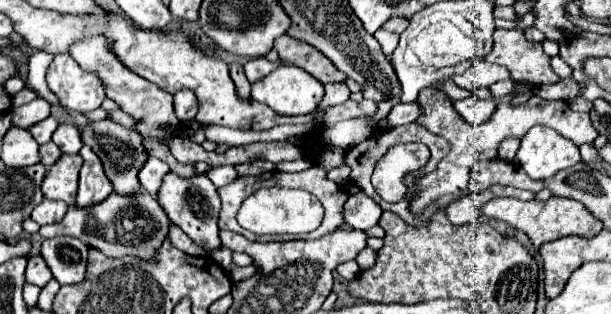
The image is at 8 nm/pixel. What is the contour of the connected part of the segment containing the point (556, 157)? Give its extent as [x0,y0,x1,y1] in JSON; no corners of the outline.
[514,125,580,179]

